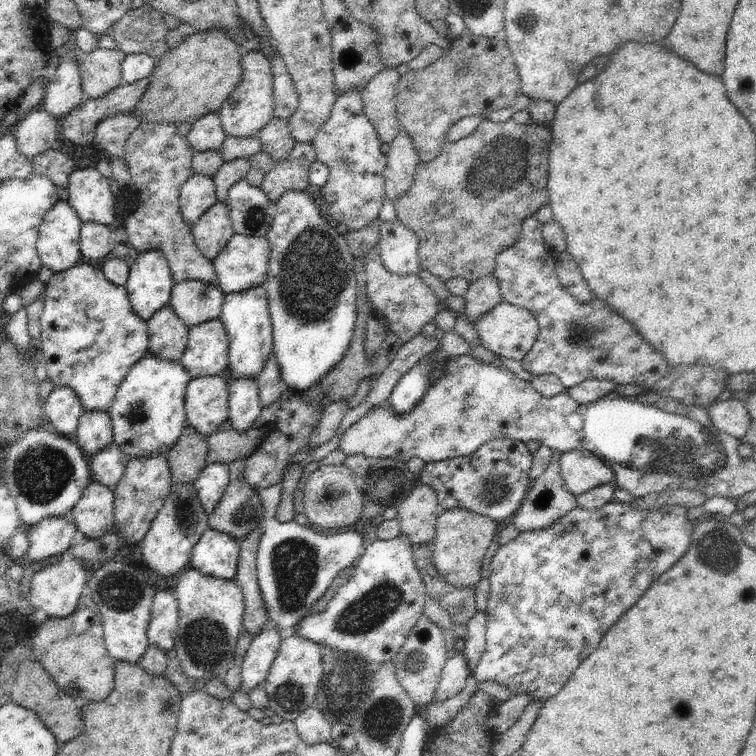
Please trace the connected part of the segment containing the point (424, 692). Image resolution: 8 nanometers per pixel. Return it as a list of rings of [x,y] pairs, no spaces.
[[[422,615],[410,631],[410,634],[408,634],[408,638],[400,647],[398,654],[391,660],[392,664],[394,664],[398,682],[406,690],[419,710],[423,710],[432,701],[438,688],[444,665],[450,655],[446,651],[444,644],[444,631],[426,615]]]

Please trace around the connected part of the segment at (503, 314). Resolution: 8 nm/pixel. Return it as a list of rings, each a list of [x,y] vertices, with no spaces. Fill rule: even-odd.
[[[504,300],[496,308],[486,312],[484,316],[480,316],[478,322],[474,324],[474,328],[478,332],[481,345],[486,350],[490,350],[490,352],[504,358],[512,358],[512,360],[522,360],[536,342],[540,332],[540,324],[530,310]]]

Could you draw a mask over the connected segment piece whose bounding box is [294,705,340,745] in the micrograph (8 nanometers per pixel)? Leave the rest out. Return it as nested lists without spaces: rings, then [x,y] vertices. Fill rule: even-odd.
[[[316,705],[308,707],[296,720],[296,732],[306,744],[313,745],[325,743],[331,738],[331,725],[337,724],[340,720],[334,722],[334,718],[326,718]]]

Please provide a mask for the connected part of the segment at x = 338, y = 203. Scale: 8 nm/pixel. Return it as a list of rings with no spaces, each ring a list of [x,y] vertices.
[[[352,90],[348,94],[342,94],[336,99],[330,118],[326,124],[318,130],[316,138],[312,140],[316,161],[326,164],[329,175],[324,186],[318,189],[326,202],[326,210],[330,220],[338,229],[346,231],[360,230],[378,219],[385,199],[385,176],[384,169],[387,165],[387,154],[380,151],[383,142],[376,132],[376,128],[364,110],[361,90]]]

